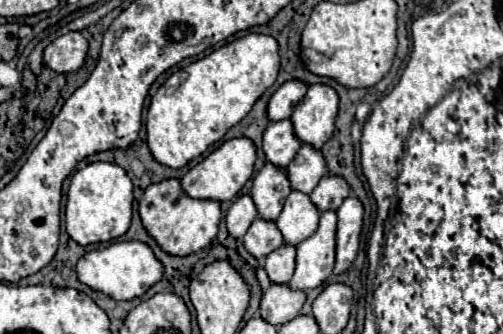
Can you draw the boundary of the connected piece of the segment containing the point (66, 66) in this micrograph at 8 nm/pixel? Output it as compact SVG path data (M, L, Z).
M70 31L44 49L44 61L56 73L68 73L82 67L88 51L88 41L80 31Z

